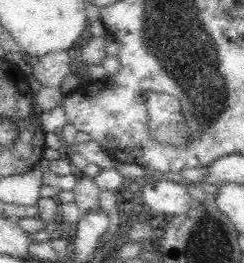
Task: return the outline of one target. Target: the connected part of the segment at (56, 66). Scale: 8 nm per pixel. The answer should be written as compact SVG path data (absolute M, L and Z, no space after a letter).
M58 50L46 53L33 65L33 75L42 86L60 88L63 79L71 72L72 55L69 51Z

